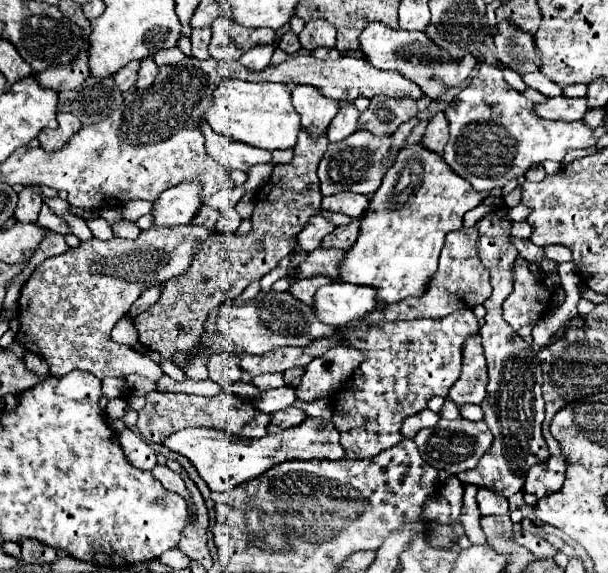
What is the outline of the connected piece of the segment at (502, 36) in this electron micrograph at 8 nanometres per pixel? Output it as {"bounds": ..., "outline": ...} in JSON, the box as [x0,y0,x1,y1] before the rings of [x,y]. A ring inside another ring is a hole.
{"bounds":[495,20,539,74],"outline":[[[505,20],[499,24],[495,46],[497,46],[497,60],[501,66],[511,68],[519,74],[539,70],[539,52],[535,50],[533,34],[527,34]]]}

